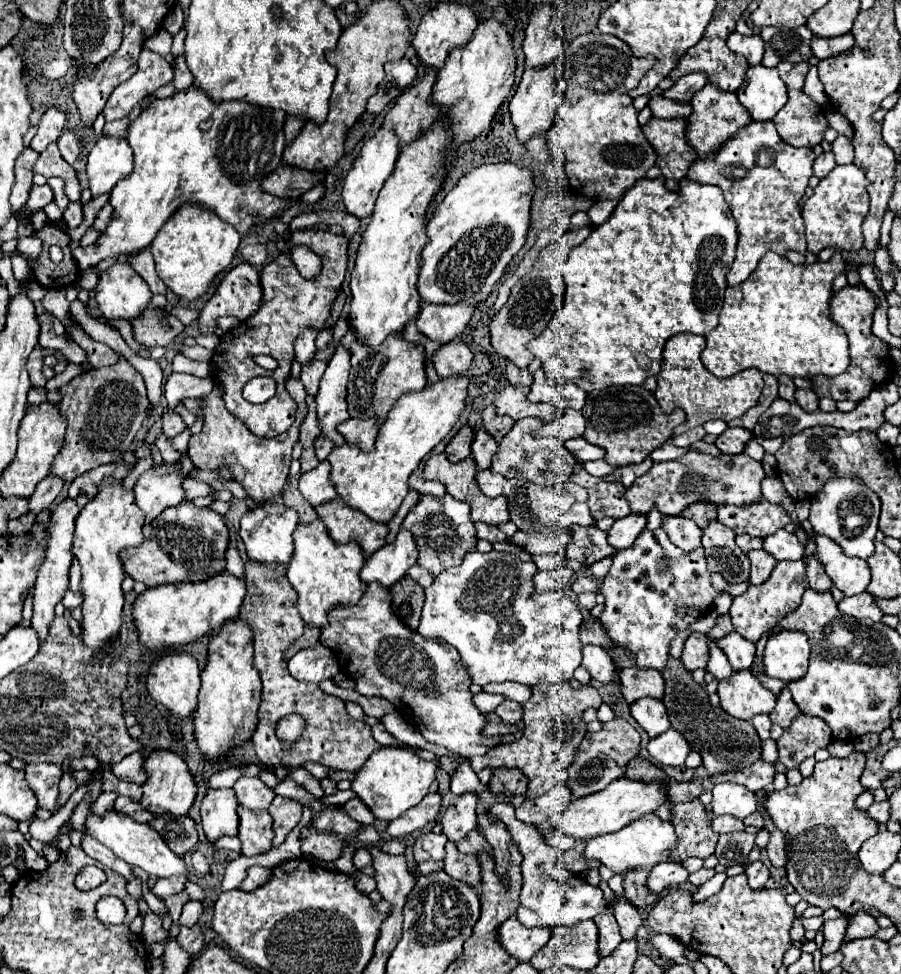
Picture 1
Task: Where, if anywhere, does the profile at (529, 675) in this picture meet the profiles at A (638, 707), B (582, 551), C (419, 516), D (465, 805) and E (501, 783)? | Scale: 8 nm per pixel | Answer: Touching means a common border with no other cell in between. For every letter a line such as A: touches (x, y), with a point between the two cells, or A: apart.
A: apart
B: apart
C: touches (456, 565)
D: apart
E: apart

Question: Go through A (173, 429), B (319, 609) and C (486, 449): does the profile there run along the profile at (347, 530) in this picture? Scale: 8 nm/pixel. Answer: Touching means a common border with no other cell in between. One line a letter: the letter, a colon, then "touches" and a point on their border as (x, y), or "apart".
A: apart
B: touches (338, 541)
C: apart

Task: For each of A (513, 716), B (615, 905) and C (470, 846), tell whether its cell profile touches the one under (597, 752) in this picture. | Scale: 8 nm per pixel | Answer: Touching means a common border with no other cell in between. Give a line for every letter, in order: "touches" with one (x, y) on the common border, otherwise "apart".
A: apart
B: apart
C: apart

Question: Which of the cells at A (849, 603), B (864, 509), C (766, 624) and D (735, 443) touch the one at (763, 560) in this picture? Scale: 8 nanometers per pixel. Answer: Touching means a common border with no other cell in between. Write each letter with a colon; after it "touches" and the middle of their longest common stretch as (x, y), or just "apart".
A: apart
B: apart
C: touches (767, 578)
D: apart

